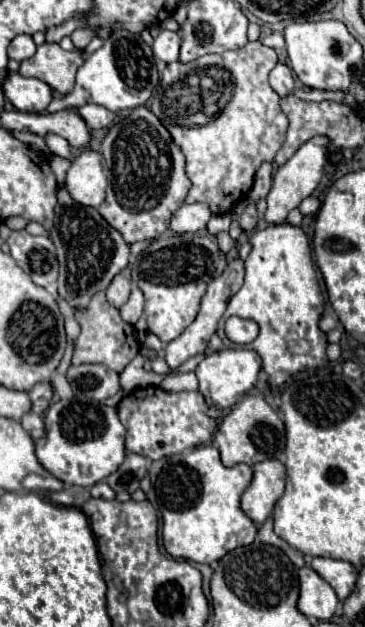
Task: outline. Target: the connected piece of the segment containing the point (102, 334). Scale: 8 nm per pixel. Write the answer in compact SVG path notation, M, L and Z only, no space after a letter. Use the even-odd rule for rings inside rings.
M96 294L86 310L74 310L74 316L80 324L80 336L76 340L72 364L104 364L120 374L140 352L134 326L120 318L120 312L106 302L104 294Z

